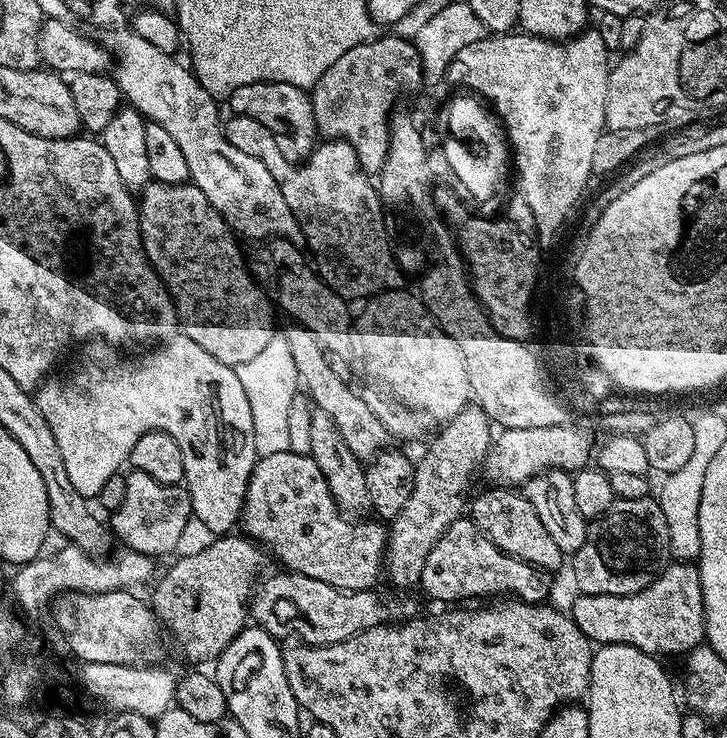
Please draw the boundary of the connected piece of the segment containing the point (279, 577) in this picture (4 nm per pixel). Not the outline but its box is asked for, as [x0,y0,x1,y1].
[250,571,417,646]

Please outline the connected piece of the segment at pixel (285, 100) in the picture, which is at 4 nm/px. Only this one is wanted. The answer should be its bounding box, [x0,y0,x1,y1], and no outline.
[226,82,318,162]

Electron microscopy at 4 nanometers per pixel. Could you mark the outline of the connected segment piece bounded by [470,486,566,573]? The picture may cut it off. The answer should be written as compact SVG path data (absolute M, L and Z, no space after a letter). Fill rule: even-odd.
M488 486L485 489L485 492L478 493L470 500L470 519L478 526L481 534L490 538L490 542L494 542L498 550L522 562L530 562L530 566L544 572L555 573L556 568L562 567L563 564L565 567L565 552L558 550L554 537L546 531L542 518L538 518L534 506L530 506L523 494L508 486Z

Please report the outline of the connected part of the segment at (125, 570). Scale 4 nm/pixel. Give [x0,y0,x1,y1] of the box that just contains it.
[12,547,153,612]

